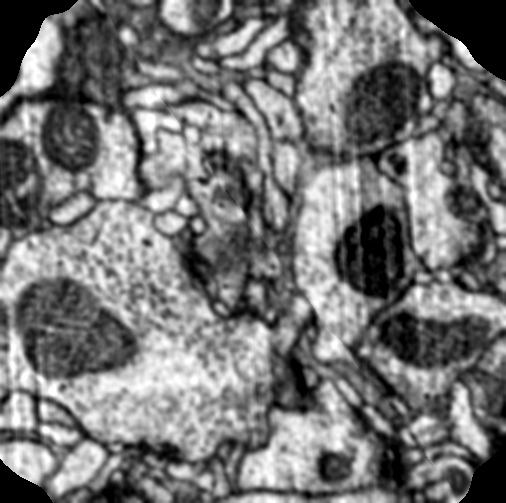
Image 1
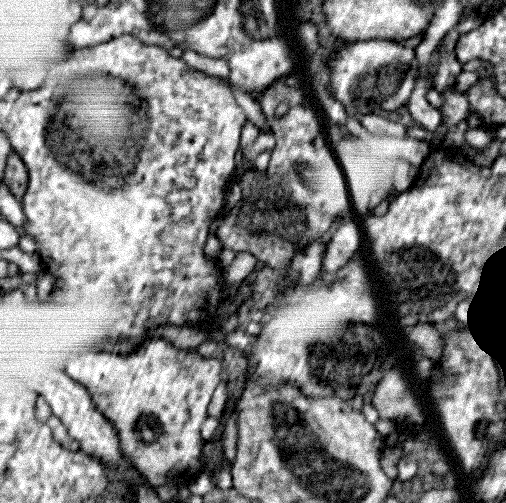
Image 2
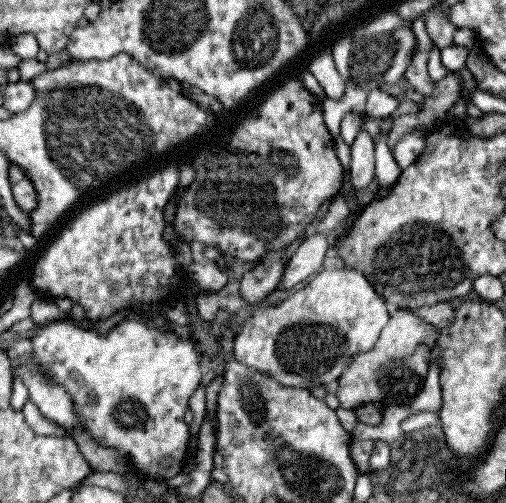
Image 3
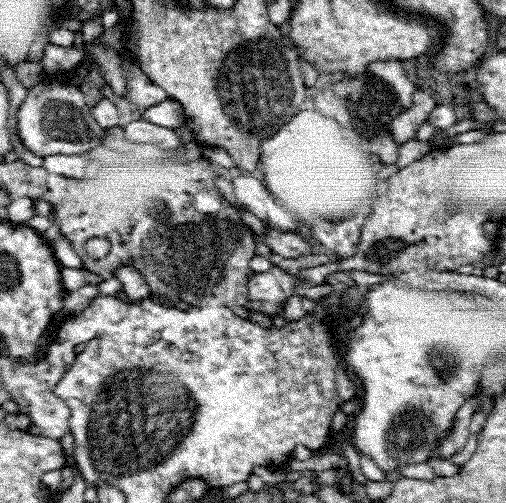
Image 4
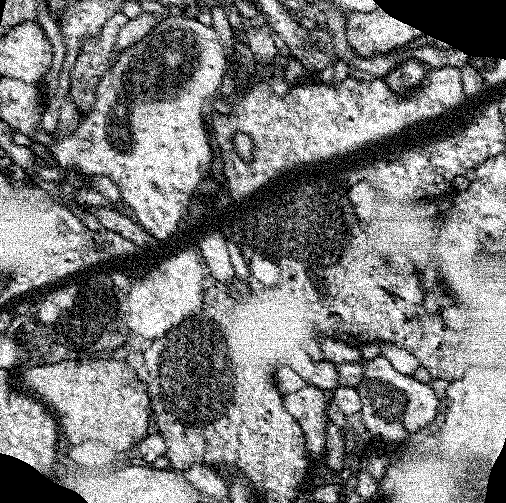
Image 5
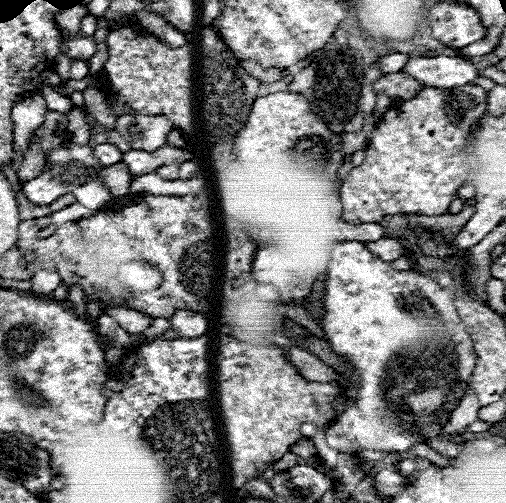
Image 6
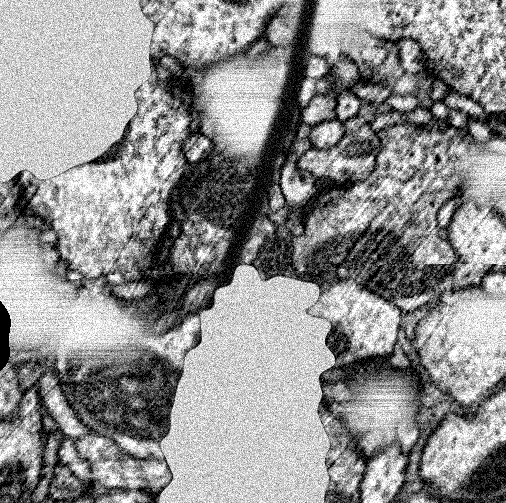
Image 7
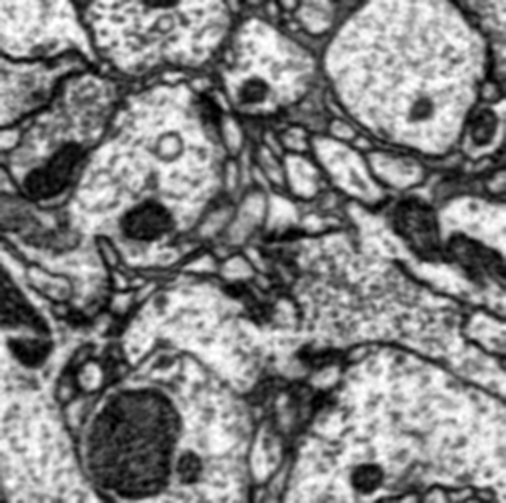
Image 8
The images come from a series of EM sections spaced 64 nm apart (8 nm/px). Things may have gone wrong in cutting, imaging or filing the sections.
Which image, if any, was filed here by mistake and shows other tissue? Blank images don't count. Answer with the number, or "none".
8

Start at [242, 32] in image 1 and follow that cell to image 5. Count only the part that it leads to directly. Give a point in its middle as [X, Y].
[348, 401]

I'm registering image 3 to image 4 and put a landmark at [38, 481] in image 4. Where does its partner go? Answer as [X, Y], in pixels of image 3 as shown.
[27, 25]

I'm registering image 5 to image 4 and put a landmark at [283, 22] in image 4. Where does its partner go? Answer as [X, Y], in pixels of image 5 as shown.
[148, 435]

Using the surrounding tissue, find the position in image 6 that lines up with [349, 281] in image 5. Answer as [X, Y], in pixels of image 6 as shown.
[162, 244]

